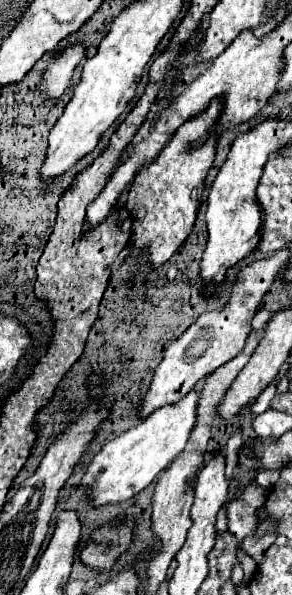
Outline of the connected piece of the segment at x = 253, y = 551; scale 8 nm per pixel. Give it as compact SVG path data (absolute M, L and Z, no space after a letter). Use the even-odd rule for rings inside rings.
M269 532L269 534L265 534L265 536L261 536L261 538L257 538L255 534L251 534L251 536L247 536L245 540L243 540L243 550L247 552L247 554L251 554L253 558L255 558L255 562L259 564L261 562L261 554L271 546L275 542L275 532Z

